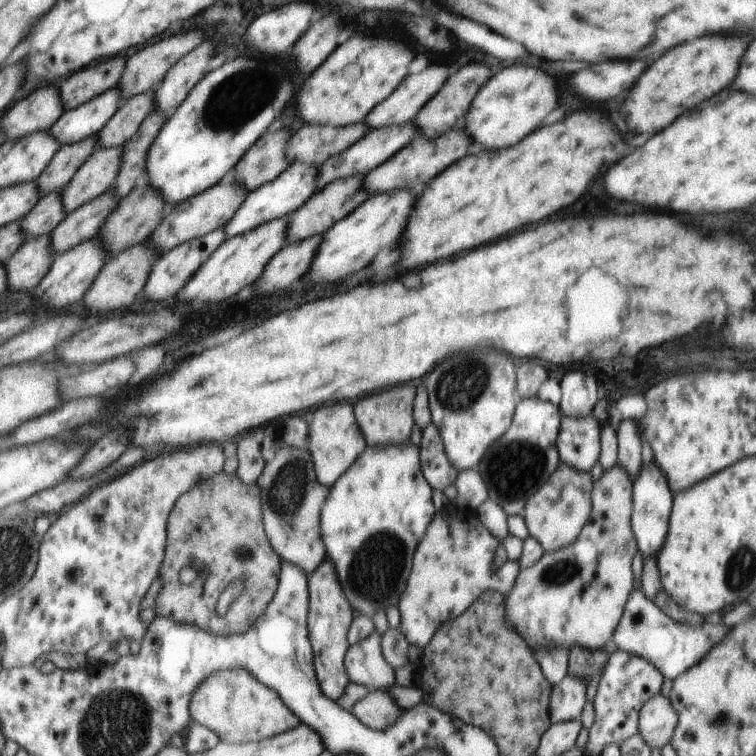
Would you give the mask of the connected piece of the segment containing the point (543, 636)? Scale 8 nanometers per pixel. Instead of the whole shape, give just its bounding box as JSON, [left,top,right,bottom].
[505,464,638,652]

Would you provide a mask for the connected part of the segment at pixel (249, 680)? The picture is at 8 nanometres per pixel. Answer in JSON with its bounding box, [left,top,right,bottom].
[190,668,300,742]

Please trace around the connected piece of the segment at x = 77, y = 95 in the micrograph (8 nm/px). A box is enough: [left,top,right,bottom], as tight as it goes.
[59,56,126,110]

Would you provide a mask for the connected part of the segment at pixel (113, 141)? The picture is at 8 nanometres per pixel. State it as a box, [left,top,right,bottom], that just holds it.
[98,90,157,148]

